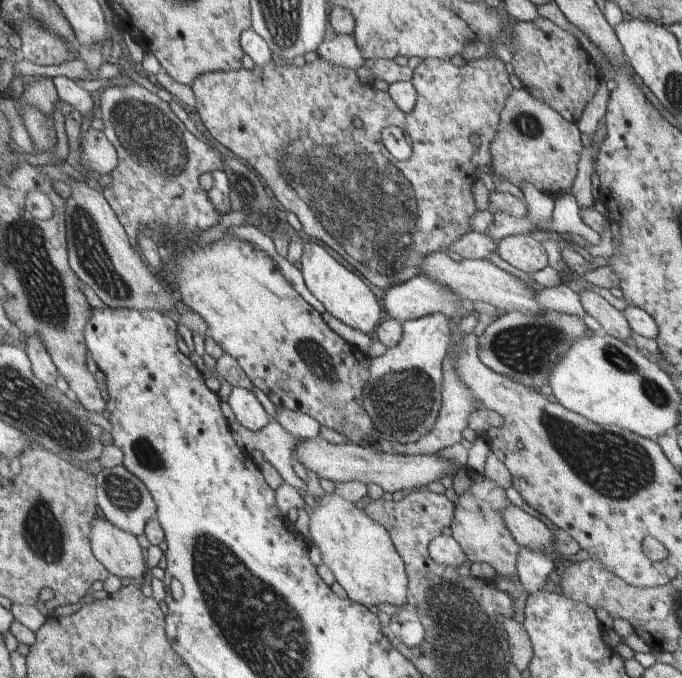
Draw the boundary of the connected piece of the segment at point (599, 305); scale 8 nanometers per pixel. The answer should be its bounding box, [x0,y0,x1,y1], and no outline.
[579,290,634,343]

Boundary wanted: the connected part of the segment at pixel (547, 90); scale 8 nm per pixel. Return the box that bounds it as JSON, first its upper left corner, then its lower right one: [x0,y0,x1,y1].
[511,15,598,121]

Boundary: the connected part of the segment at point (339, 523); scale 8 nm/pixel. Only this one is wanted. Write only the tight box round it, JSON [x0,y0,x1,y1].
[308,494,408,608]

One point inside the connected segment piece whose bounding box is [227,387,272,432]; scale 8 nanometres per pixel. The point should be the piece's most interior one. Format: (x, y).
(249, 412)

